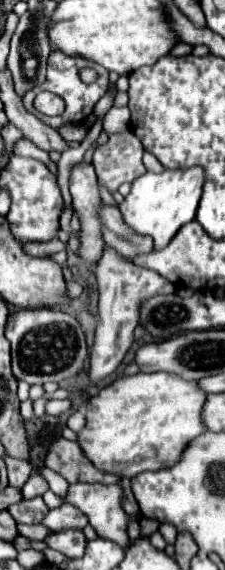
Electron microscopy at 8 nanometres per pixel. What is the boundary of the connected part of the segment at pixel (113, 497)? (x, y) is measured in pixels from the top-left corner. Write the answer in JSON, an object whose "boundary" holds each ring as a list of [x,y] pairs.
{"boundary":[[[72,484],[66,502],[86,514],[100,538],[112,540],[126,550],[130,539],[126,534],[126,512],[120,506],[120,498],[120,484]]]}

